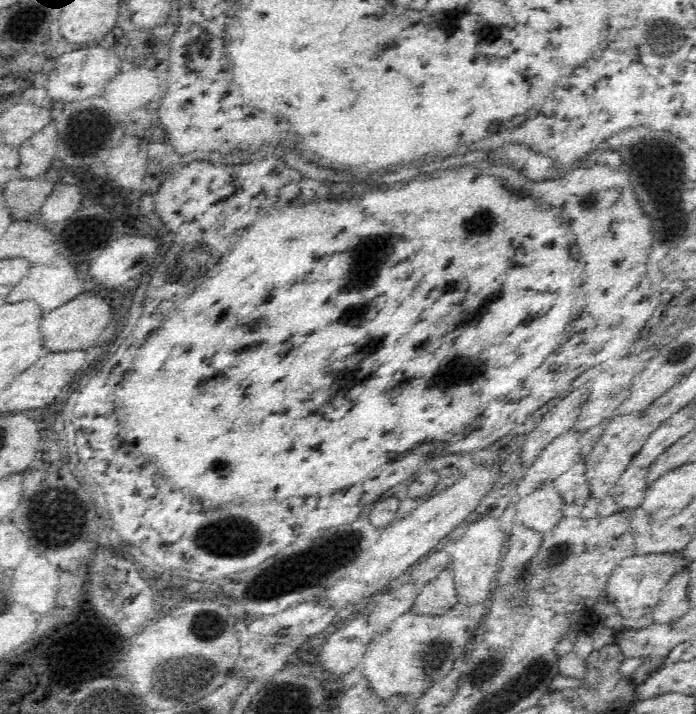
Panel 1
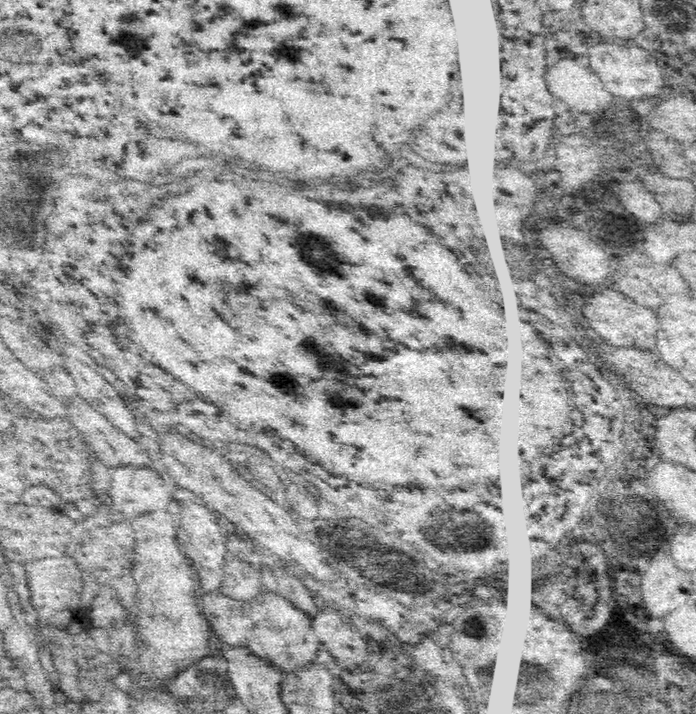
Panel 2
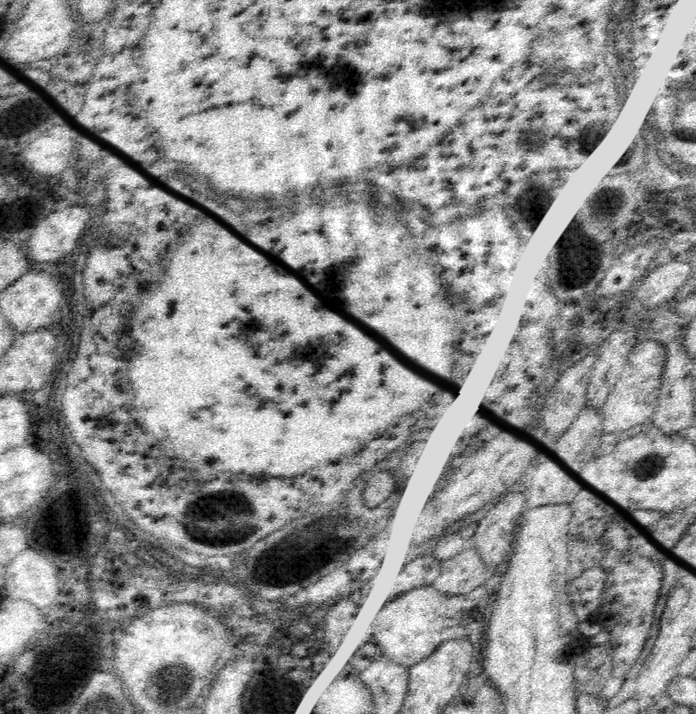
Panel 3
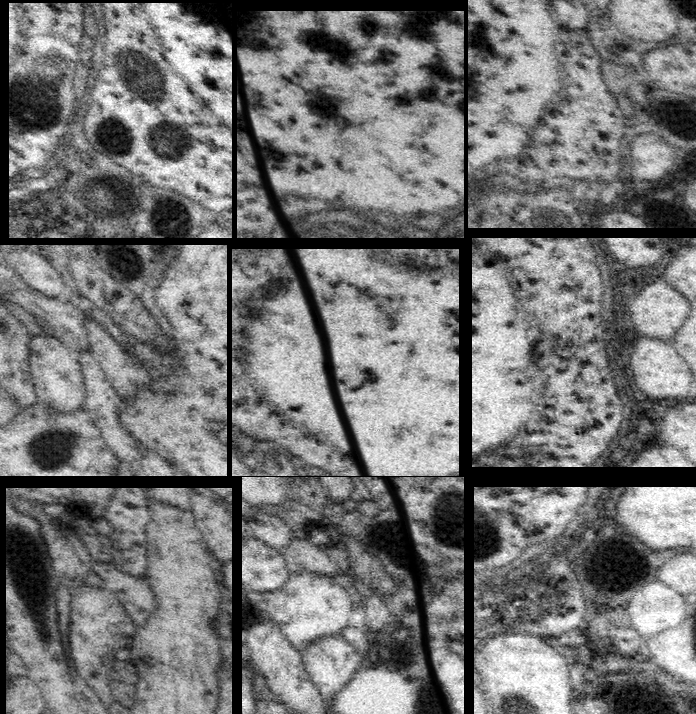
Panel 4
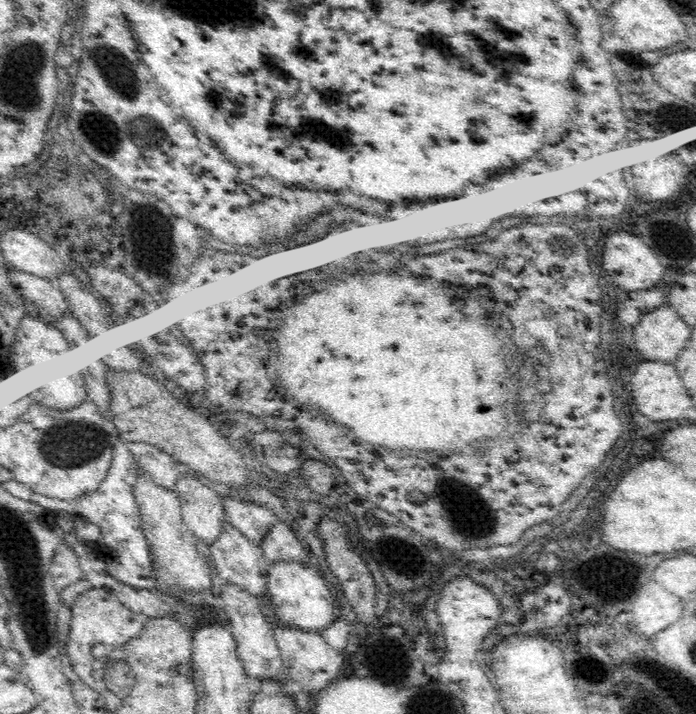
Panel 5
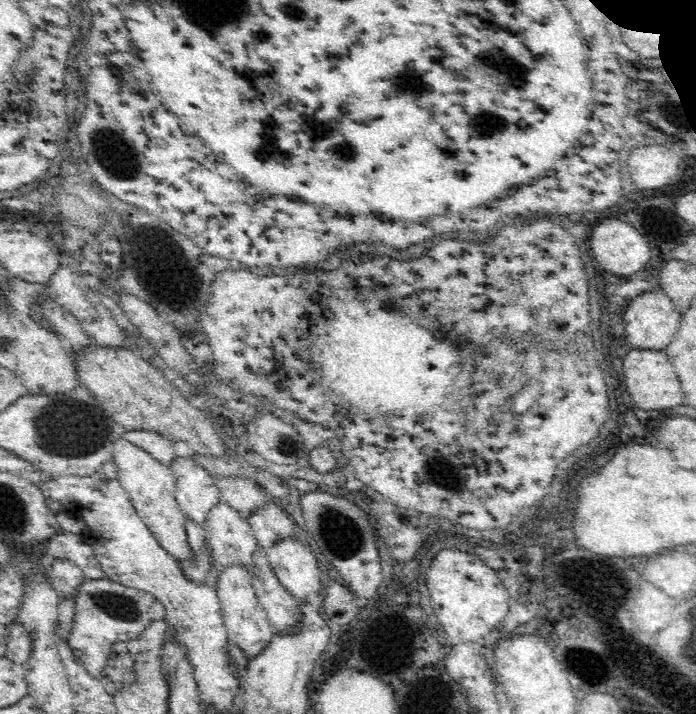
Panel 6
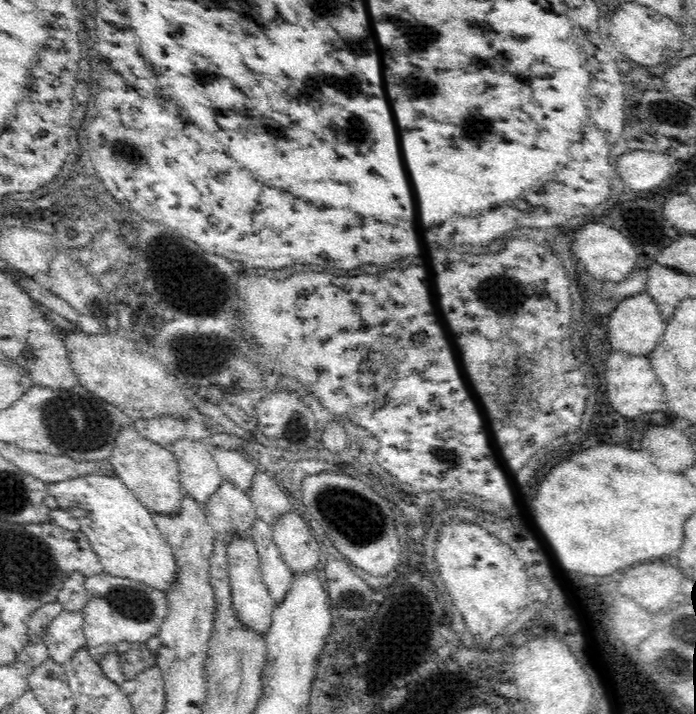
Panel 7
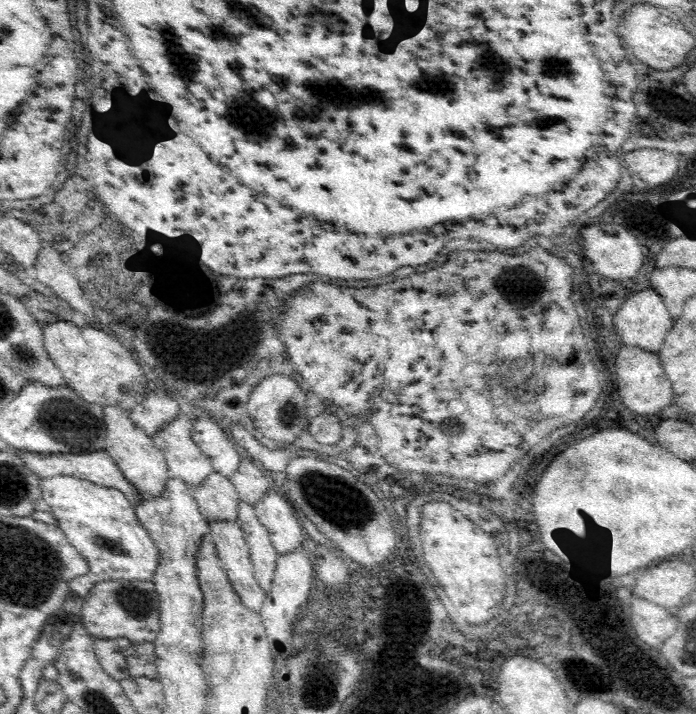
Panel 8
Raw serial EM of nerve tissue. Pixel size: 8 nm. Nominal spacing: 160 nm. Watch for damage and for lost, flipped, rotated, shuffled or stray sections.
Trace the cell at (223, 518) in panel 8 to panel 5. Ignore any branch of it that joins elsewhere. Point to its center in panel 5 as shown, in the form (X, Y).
(237, 561)

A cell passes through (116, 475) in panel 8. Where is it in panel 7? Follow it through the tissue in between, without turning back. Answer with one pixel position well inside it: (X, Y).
(50, 469)

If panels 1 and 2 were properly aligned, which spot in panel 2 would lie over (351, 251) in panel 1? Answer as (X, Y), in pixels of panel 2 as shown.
(334, 251)

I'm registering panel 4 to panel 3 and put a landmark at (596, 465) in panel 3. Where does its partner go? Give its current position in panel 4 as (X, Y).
(98, 456)

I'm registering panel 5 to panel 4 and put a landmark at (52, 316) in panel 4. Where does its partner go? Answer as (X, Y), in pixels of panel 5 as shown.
(51, 302)

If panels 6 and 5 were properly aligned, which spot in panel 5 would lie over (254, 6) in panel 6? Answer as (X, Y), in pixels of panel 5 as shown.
(252, 0)

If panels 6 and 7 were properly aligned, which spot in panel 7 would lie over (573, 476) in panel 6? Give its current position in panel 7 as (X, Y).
(553, 483)

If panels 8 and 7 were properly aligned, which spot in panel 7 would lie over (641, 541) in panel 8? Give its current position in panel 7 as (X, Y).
(621, 548)

